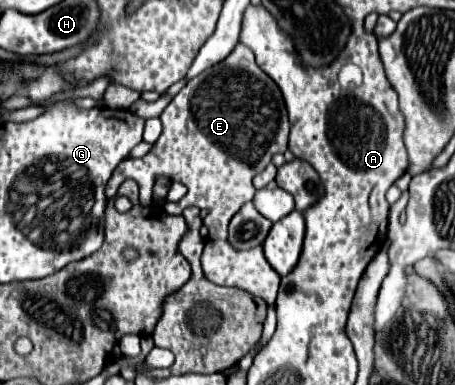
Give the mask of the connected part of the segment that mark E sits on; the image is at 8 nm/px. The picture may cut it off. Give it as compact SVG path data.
M237 44L223 62L187 82L163 110L161 122L163 132L149 154L141 159L125 158L109 178L105 196L113 198L119 184L131 178L141 188L141 206L151 206L151 188L159 176L179 180L189 192L179 202L166 202L163 209L171 215L181 215L191 204L207 210L203 224L209 228L209 236L201 256L205 276L213 284L247 290L273 306L279 274L265 260L262 245L248 251L233 250L227 242L227 224L253 198L253 176L265 170L271 158L281 152L281 144L287 144L289 120L279 86L255 64L253 52Z

